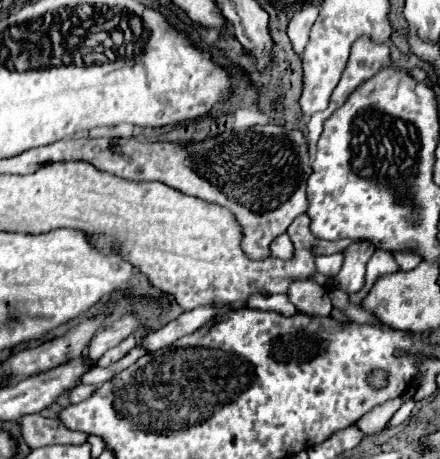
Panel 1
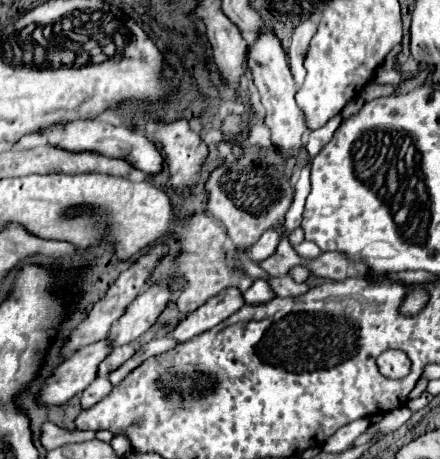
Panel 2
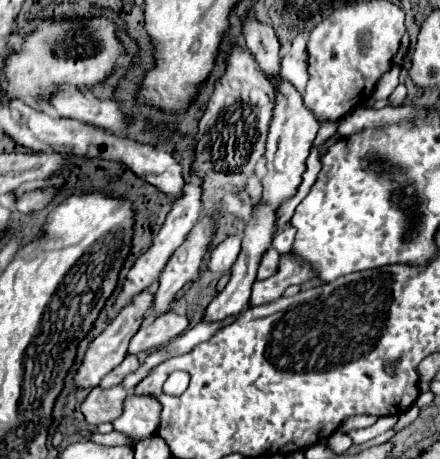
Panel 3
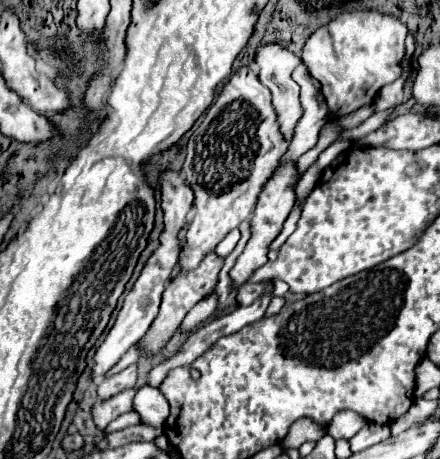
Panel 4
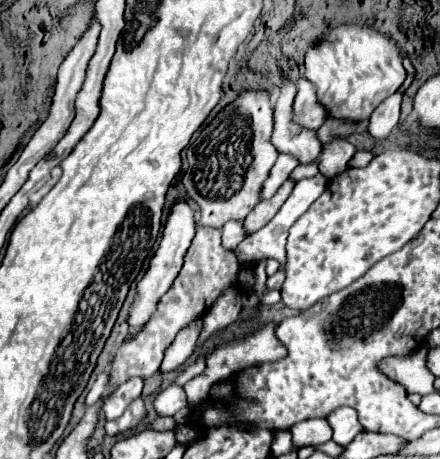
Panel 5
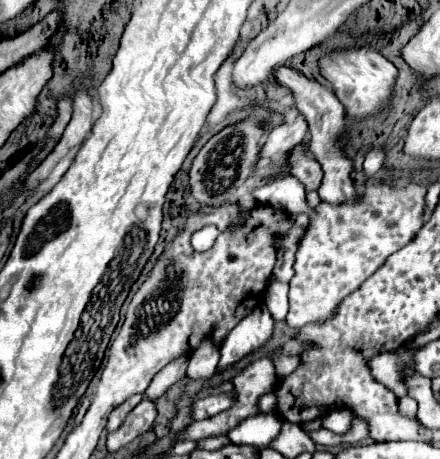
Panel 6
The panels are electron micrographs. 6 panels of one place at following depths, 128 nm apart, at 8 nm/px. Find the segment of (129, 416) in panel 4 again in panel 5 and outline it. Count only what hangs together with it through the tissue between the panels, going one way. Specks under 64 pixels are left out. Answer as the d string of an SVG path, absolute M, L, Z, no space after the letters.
M165 416L155 419L149 426L150 429L156 431L167 431L175 428L176 422L173 417Z

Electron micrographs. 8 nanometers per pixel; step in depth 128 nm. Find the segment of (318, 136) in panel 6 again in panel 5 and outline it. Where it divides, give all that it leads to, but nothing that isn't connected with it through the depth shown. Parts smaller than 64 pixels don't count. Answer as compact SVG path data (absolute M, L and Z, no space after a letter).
M332 140L330 144L322 146L322 160L320 160L320 172L324 172L324 176L330 180L332 176L338 176L340 172L344 172L344 168L348 168L350 158L354 156L356 148L346 142L346 140Z

